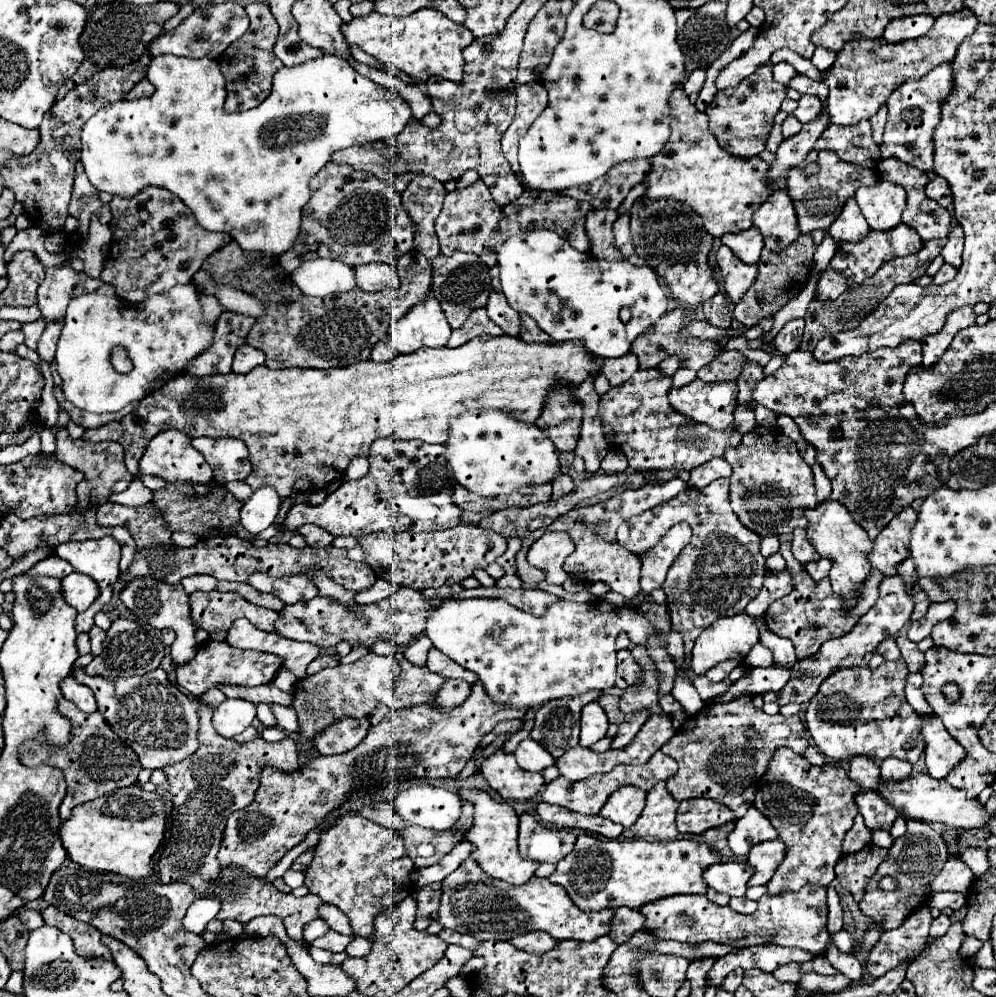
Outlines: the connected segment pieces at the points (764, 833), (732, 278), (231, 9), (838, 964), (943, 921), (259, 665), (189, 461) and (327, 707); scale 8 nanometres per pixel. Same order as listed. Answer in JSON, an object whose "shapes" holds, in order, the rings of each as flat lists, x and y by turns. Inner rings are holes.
{"shapes":[[[751,807,745,817,737,819,735,829,729,833,729,847,735,855,747,855,749,847,771,839,777,839,777,831,763,813]],[[723,245,717,251,717,267,725,285,725,293,731,297,733,303,739,303,757,277,757,265,743,263,733,255,733,251,729,251,729,247]],[[227,1,227,3,219,3,219,5,207,3,207,5,197,7,173,31,159,35,149,45,149,53,151,53,151,57,169,53,169,55,177,55,177,57,211,57,211,59,217,59,247,29,249,29,249,15,247,15,245,7,239,5,237,1]],[[829,947,829,951,825,953,825,957,829,959,829,963,843,975,847,975,849,979,853,981,861,981,865,975,863,975,863,969,861,969,861,963,855,959,855,955,845,955,841,953,837,947]],[[941,913,937,919,933,919,931,931,929,931,929,941,935,941,935,939,939,939,941,935,945,935,947,929,949,929,949,925,951,925,951,921,949,921,949,917,943,915,943,913]],[[207,639,197,647,197,657,193,657,185,665,175,665,175,673,177,673,177,685,187,689,187,693,191,693,193,697,199,697,217,685,245,685,245,687,267,685,273,681,275,673,281,667,283,663,279,655,261,651,243,651,229,647,229,643,225,641]],[[167,429,161,431,149,445,145,455,139,461,139,471,141,475,155,475,165,479,167,483,211,483,213,481,213,473,211,467,205,463,203,455,193,449,191,445,191,437,185,435,183,431,177,429]],[[371,651,351,665,337,665,333,669,323,669,315,675,301,679,295,689,293,709,297,711,297,717,301,721,303,733,299,735,299,741,305,749,305,753,313,753,313,745,309,739,317,731,331,725,333,721,337,721,345,715,351,715,355,719,369,717,369,713,377,705,377,697,375,697,377,691,375,689,379,689,383,685,395,689,399,683,399,675,401,675,401,667,397,665,397,661,393,657,381,657]]]}

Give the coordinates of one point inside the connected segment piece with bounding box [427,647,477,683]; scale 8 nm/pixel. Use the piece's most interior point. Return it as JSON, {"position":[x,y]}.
{"position":[438,663]}

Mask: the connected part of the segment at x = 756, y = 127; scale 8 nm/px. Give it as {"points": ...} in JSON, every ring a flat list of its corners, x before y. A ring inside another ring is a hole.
{"points":[[771,65,759,67,755,73,745,77,737,87,717,91,709,107,705,109,709,117,709,131,715,135,719,145,737,157,753,157,765,149,765,141,771,133,775,115,783,99,787,97,787,87,773,79]]}

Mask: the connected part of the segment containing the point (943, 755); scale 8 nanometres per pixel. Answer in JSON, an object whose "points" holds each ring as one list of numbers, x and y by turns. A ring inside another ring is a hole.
{"points":[[937,715,923,719,923,737,927,741,925,763,933,779,945,779,945,775,949,775,949,771,953,771,953,767,967,755,965,749,947,733]]}

